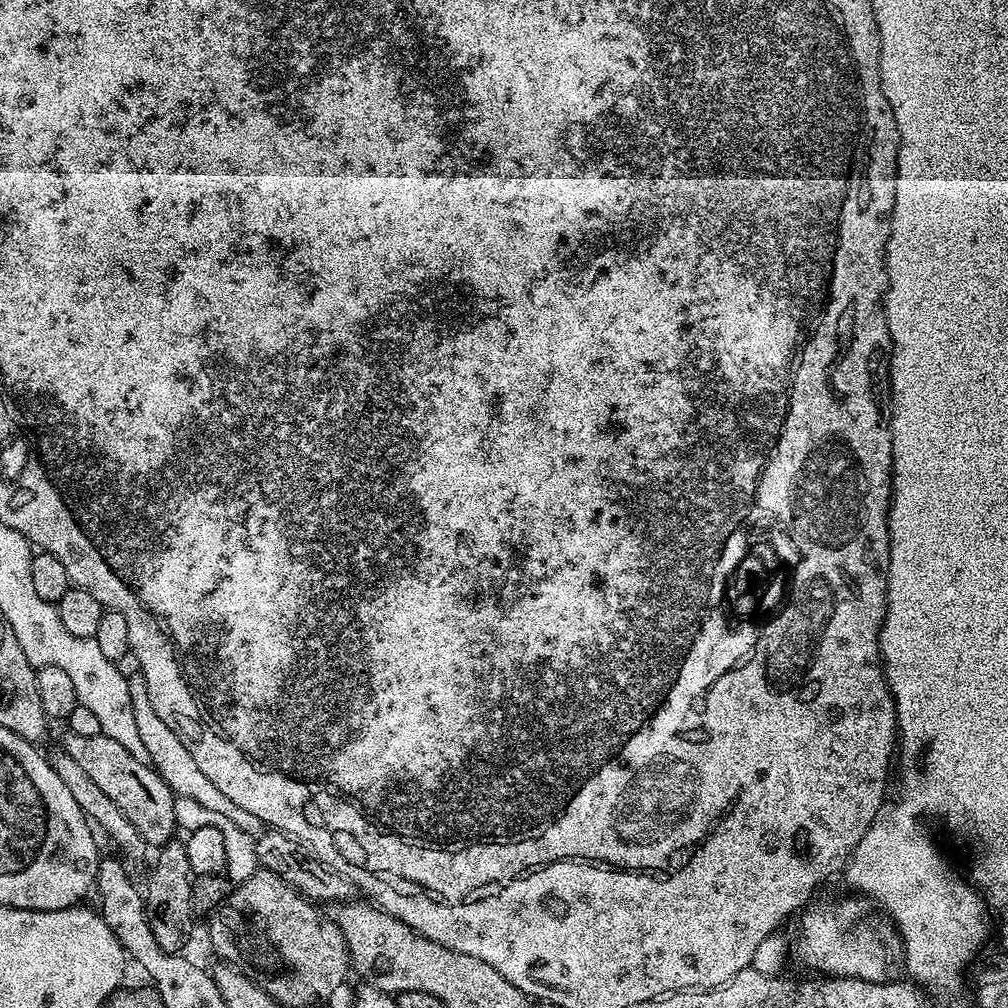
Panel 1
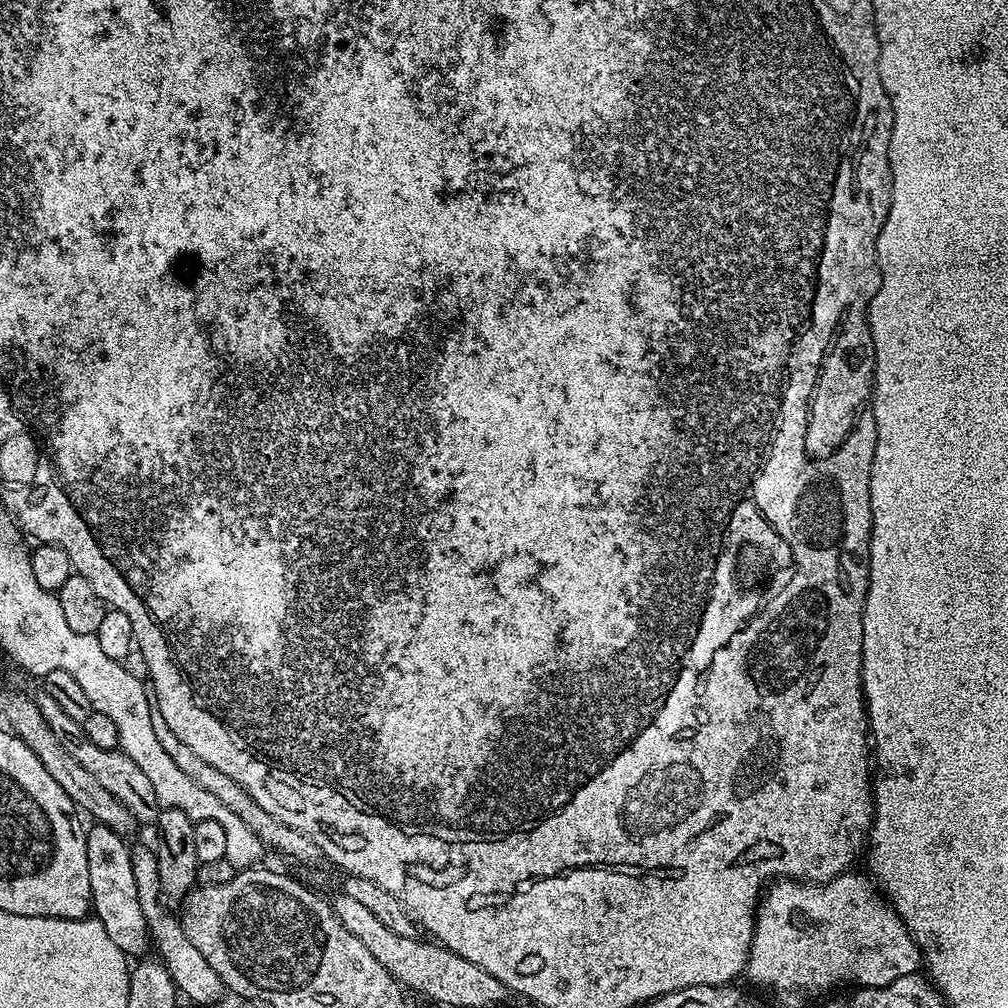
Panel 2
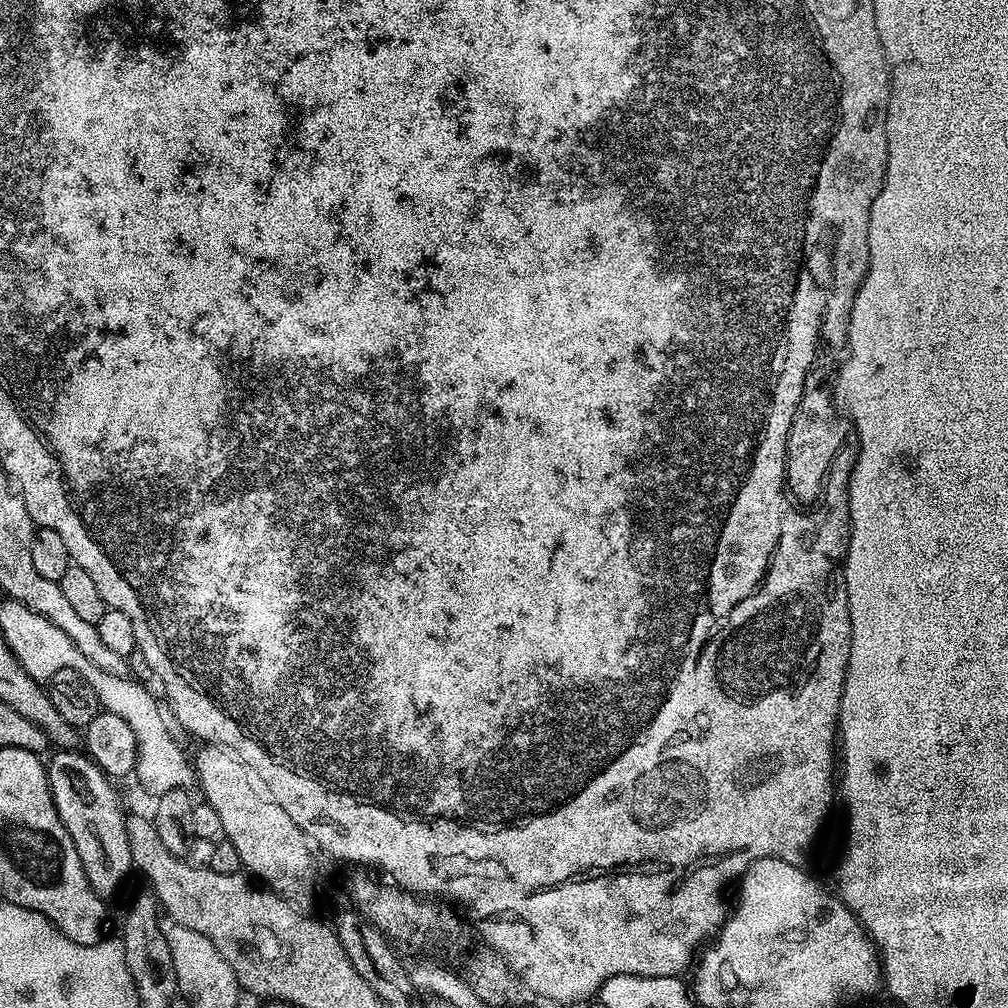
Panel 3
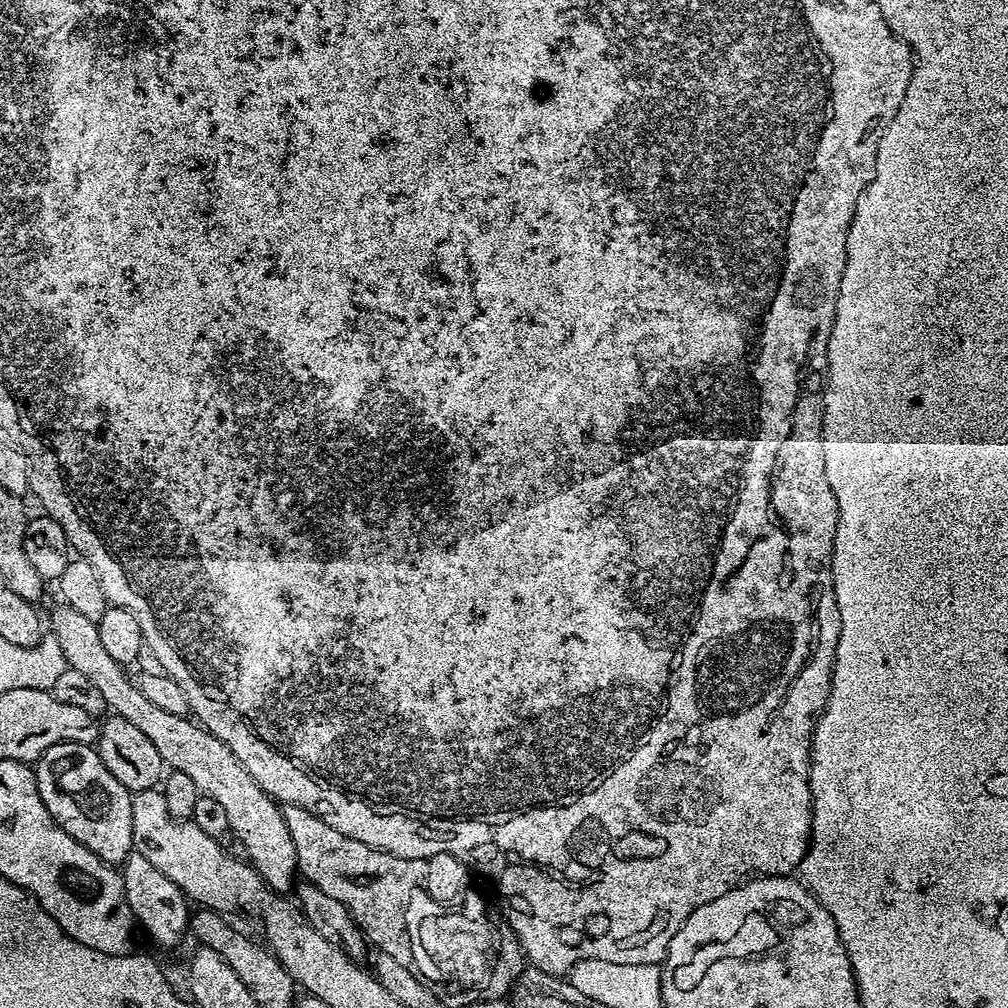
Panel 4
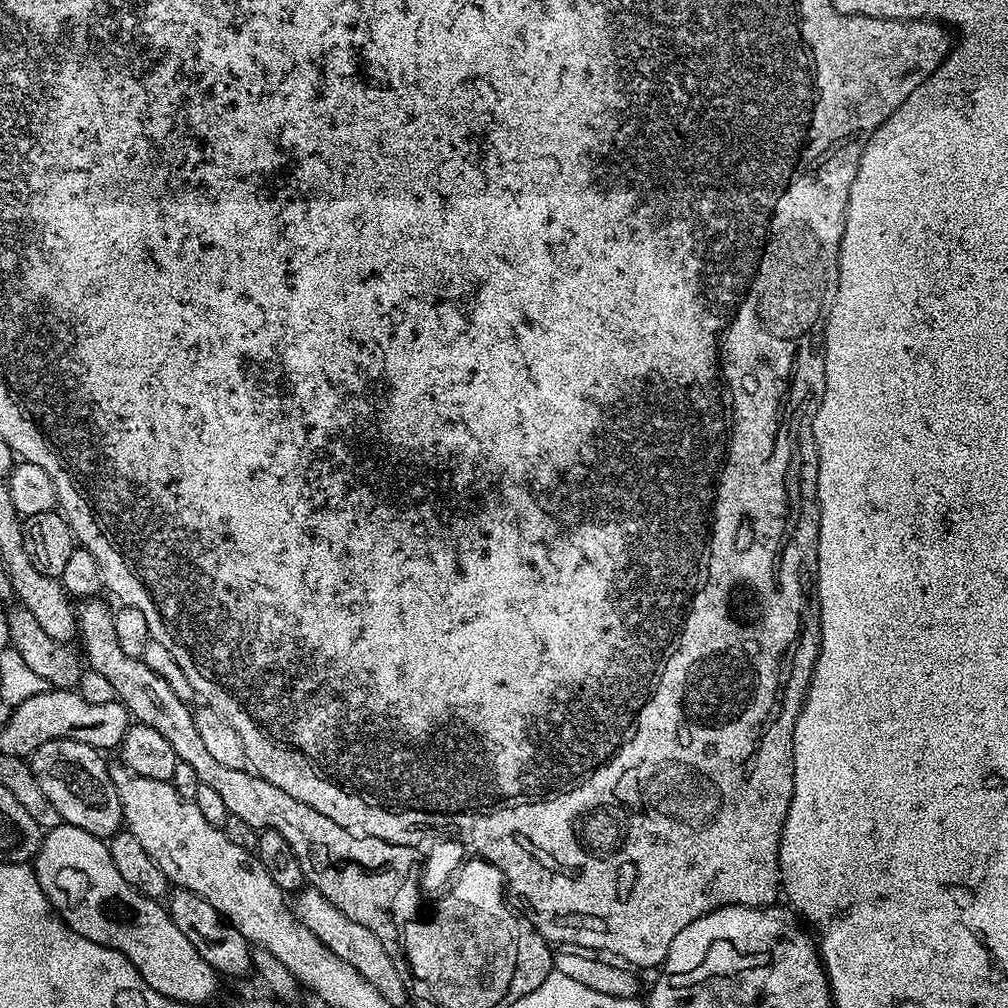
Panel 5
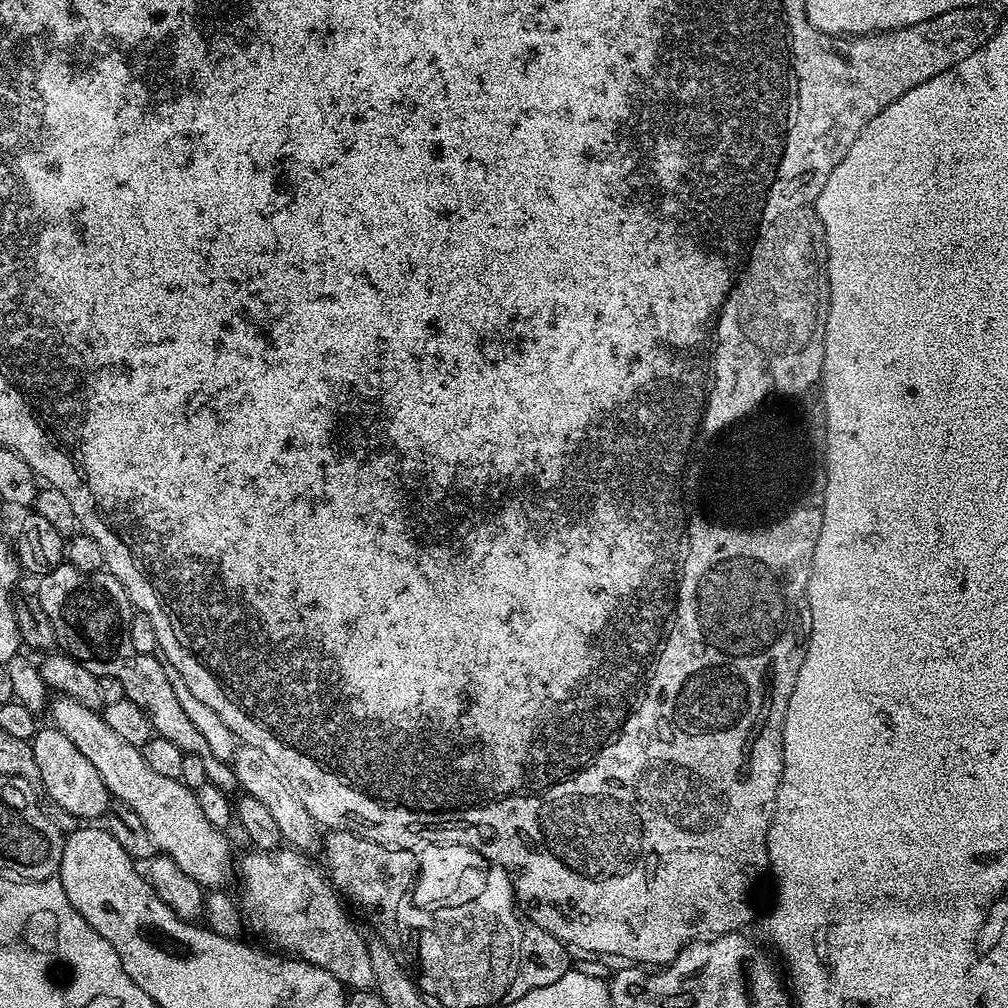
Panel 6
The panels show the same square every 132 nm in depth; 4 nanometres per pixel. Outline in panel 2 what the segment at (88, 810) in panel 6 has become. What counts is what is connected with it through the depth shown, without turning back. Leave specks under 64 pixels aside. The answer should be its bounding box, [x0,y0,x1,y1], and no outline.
[86,823,150,958]

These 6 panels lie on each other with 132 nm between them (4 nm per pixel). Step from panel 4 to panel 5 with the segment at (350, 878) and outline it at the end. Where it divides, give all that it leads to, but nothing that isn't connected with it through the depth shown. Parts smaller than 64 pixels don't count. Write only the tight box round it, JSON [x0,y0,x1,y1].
[77,598,404,914]

